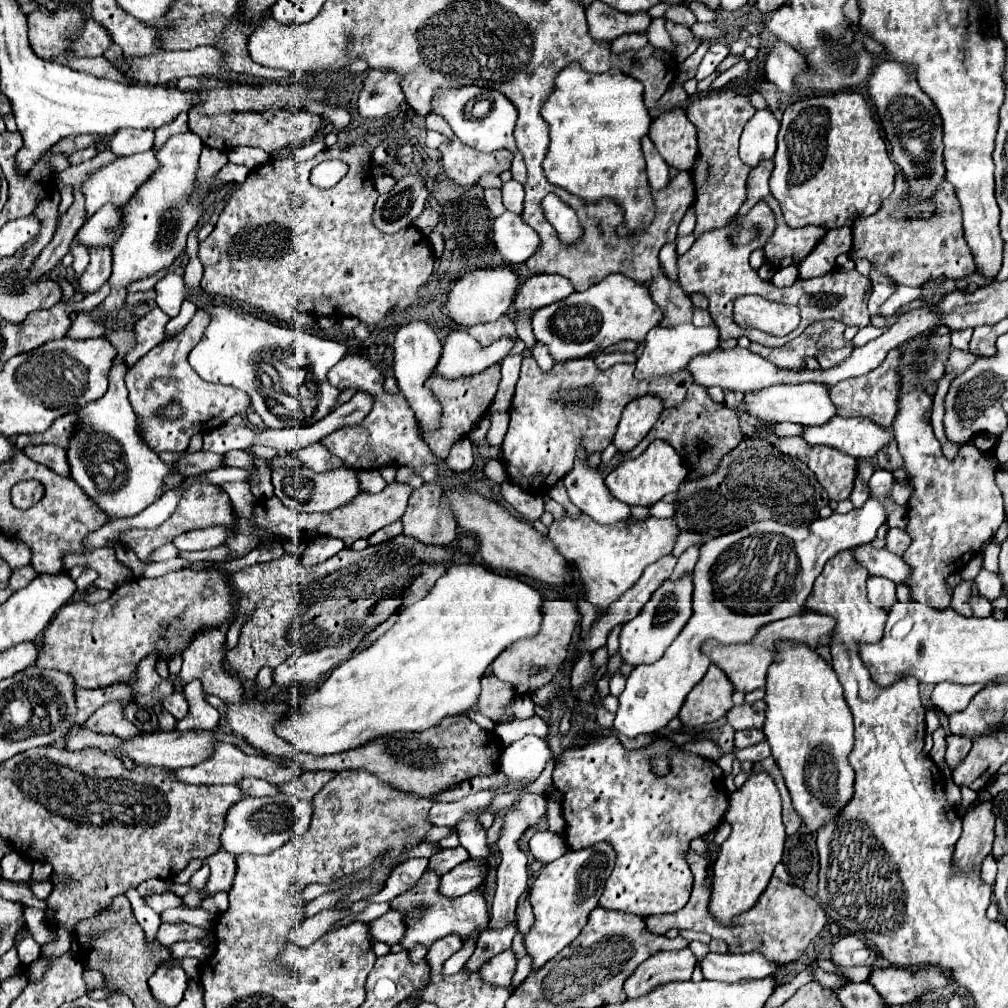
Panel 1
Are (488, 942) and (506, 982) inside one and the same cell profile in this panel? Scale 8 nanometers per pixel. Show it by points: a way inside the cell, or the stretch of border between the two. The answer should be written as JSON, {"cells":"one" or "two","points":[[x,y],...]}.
{"cells":"two","points":[[478,974],[483,965],[486,965],[494,956],[511,949]]}

